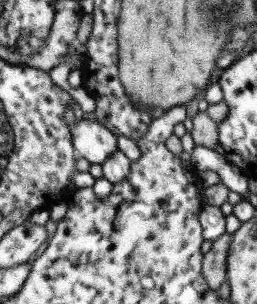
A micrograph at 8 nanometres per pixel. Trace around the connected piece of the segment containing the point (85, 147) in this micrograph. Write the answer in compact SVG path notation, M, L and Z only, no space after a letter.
M84 116L69 127L77 155L90 163L102 165L118 149L118 136L101 125L94 117Z

